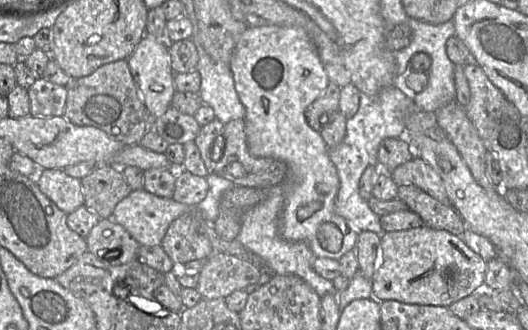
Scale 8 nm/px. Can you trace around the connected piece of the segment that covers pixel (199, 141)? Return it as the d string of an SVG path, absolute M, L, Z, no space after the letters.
M216 118L211 123L202 126L194 140L209 174L214 173L216 163L224 154L224 126L225 124Z

